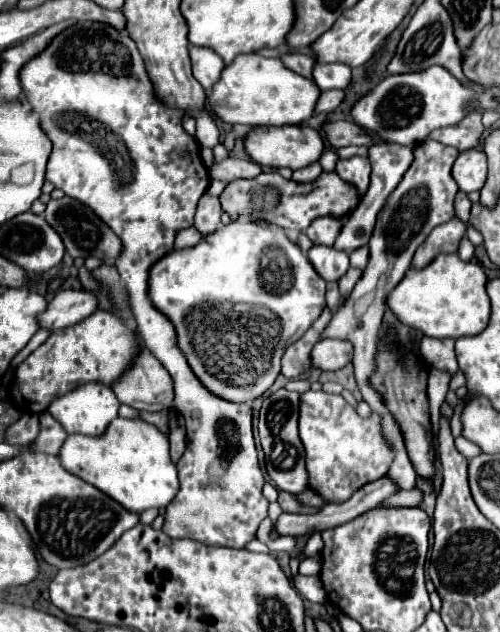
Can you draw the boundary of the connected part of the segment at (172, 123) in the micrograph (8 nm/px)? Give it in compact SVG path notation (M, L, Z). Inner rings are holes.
M77 22L61 30L61 34L51 38L49 48L25 62L19 72L19 80L23 84L23 104L31 106L39 118L41 130L53 142L53 152L47 162L47 180L67 196L85 202L121 238L123 250L115 260L115 266L121 274L123 286L127 288L137 330L145 346L167 368L175 384L175 406L187 422L187 436L191 444L177 464L179 492L167 506L163 532L171 538L195 538L205 544L245 548L245 544L255 538L255 532L263 518L267 518L269 508L269 500L261 492L265 478L251 432L251 406L225 402L203 388L175 346L173 324L153 308L147 296L149 268L161 256L171 252L175 230L193 224L197 200L205 194L209 184L209 170L201 160L201 148L183 128L185 112L167 110L163 102L157 102L153 82L149 82L149 74L145 74L143 58L139 56L135 42L127 34L101 22ZM227 424L233 426L231 434L223 428Z

